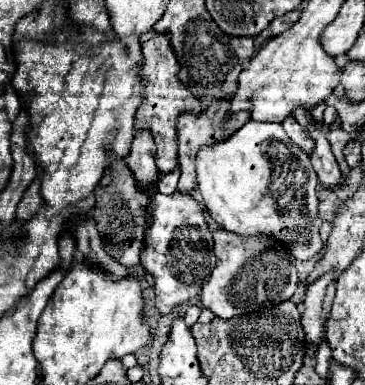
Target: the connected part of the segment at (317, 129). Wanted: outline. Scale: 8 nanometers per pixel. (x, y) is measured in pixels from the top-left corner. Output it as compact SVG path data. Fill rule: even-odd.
M312 119L312 125L308 127L308 133L310 137L314 139L316 147L312 151L312 165L320 177L320 181L326 185L326 187L334 187L340 179L340 169L338 169L338 161L334 159L334 153L332 153L332 147L326 139L326 131L322 129L322 123Z

